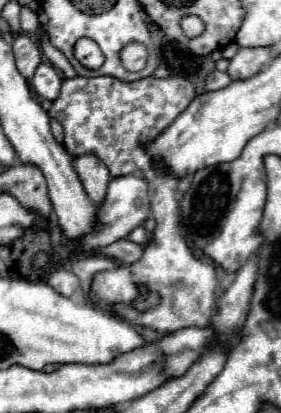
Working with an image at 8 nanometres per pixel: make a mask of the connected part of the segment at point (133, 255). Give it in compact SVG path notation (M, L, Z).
M123 239L123 241L117 241L115 245L107 245L103 249L99 249L101 253L105 253L107 257L113 257L125 265L131 265L131 263L137 263L143 255L143 247L129 241L129 239Z

